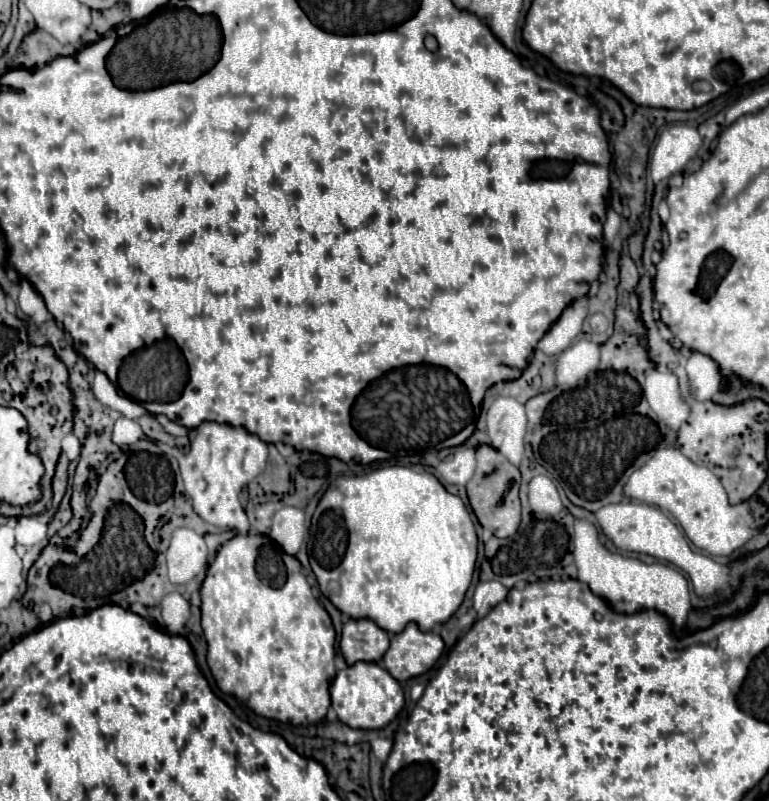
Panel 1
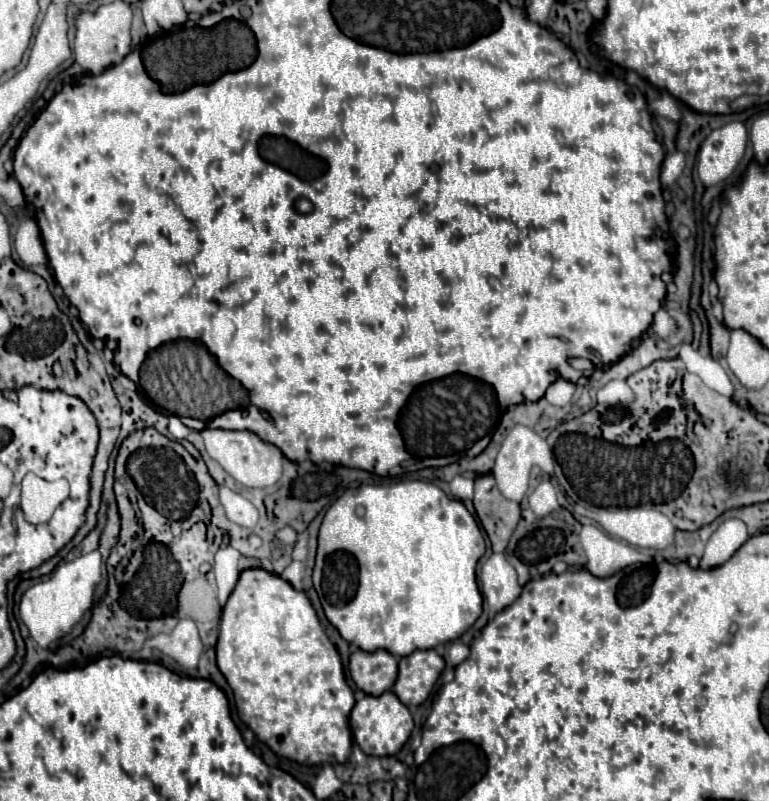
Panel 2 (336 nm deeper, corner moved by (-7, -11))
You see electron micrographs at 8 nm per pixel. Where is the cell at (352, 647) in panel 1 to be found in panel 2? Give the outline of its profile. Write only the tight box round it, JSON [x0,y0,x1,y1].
[350,650,398,696]

